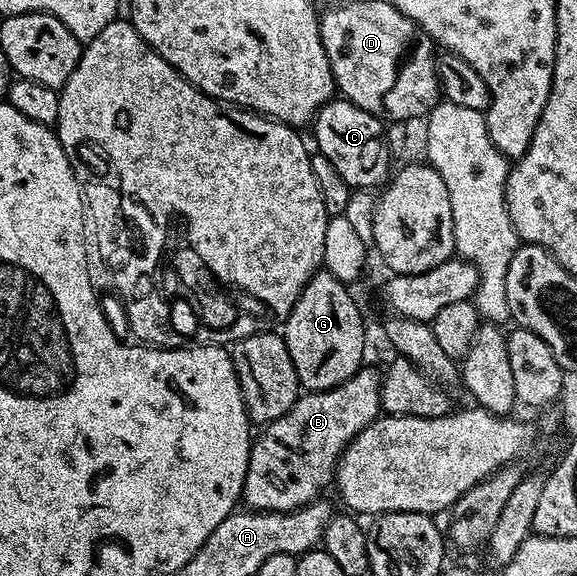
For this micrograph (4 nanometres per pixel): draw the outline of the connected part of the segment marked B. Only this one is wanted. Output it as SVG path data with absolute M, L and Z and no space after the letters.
M364 365L357 373L353 373L353 377L349 377L349 381L333 389L300 394L286 413L270 420L266 424L267 428L254 436L243 482L242 502L253 511L295 511L320 498L324 494L323 490L332 486L335 467L344 449L351 444L353 437L357 437L357 433L361 433L361 429L380 418L382 384L382 374L378 370L375 372L370 365Z

